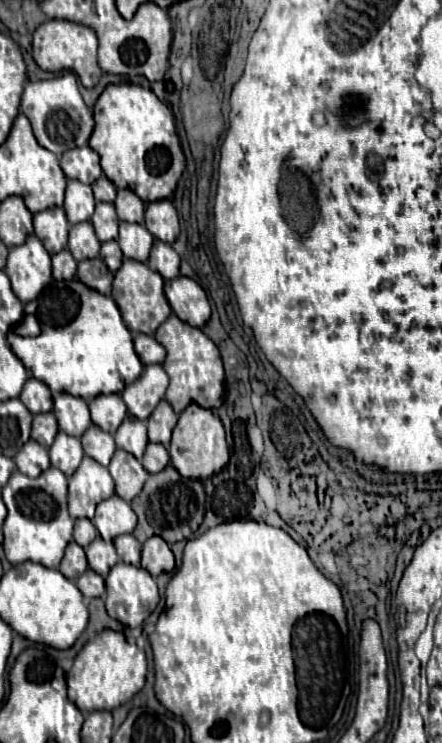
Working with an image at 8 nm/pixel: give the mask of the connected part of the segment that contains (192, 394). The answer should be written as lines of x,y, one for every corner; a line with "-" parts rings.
169,315
169,319
155,331
155,339
167,349
167,359
163,363
169,375
167,401
173,411
181,413
191,403
197,403
205,409
217,409
223,403
225,395
225,371
217,345
197,327
189,327
177,315

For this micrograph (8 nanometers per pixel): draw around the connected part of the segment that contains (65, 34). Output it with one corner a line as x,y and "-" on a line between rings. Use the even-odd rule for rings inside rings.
51,19
37,27
37,31
33,33
33,59
43,71
73,71
75,75
79,75
83,87
95,87
103,73
97,65
95,31
65,19

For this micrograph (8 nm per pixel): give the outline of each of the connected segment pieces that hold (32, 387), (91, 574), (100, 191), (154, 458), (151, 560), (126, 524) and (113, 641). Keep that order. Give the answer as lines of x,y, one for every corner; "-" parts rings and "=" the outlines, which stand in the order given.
33,377
27,379
19,399
25,403
25,407
29,407
29,411
33,415
47,413
47,411
53,409
53,399
51,399
49,387
45,387
45,383
41,383
41,381
33,379
=
87,569
85,573
81,573
75,583
85,597
103,597
105,595
105,581
93,569
=
101,175
101,177
93,183
93,193
95,193
95,201
113,203
117,189
113,187
113,183
109,183
109,179
107,179
105,175
=
149,443
141,463
149,473
157,473
157,471
163,471
169,465
169,461
171,461
169,453
161,443
=
151,537
145,541
141,567
145,571
149,571
153,577
175,569
175,557
173,557
169,545
161,537
=
113,495
97,505
97,513
95,513
93,523
99,531
99,535
107,543
111,543
115,537
131,533
135,529
137,515
133,513
131,505
125,499
=
125,627
123,631
111,631
111,629
101,631
75,657
73,669
67,675
69,699
83,713
97,711
97,709
111,711
127,703
145,685
147,658
144,648
147,642
142,627
134,629

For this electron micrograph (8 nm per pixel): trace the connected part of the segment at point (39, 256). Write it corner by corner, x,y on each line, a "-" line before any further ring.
31,235
27,243
9,249
5,273
21,303
33,301
51,283
51,257
41,241

